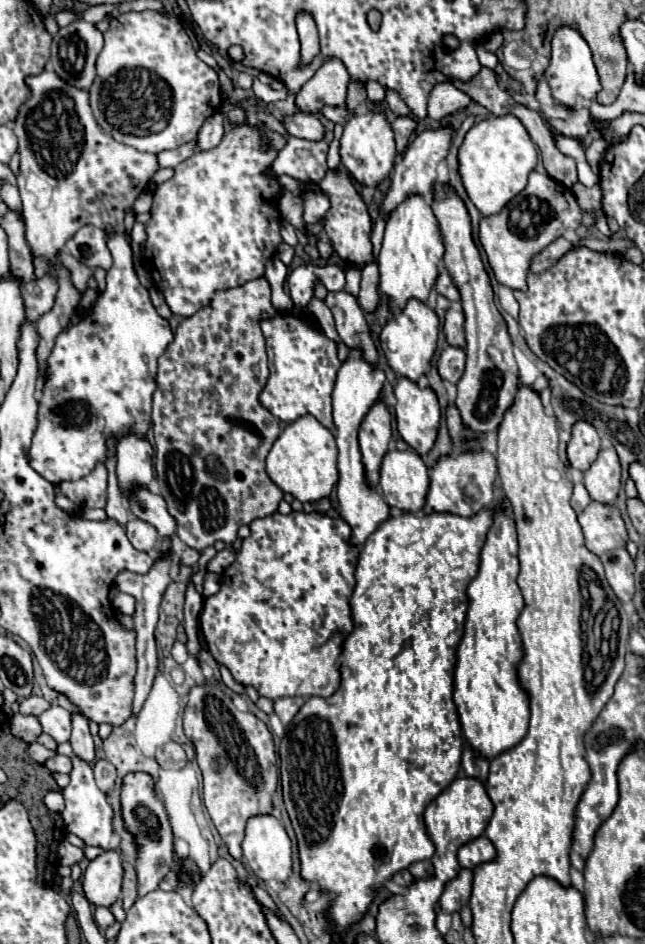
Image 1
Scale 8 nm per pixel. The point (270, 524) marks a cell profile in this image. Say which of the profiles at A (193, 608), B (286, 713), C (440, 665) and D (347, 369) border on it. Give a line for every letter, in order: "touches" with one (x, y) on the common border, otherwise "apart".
A: touches (198, 619)
B: touches (290, 696)
C: touches (347, 636)
D: touches (350, 533)

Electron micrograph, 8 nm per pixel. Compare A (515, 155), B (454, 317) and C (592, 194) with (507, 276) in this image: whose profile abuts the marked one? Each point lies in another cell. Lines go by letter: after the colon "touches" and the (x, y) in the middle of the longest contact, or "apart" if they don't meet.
A: touches (514, 197)
B: apart
C: touches (576, 200)

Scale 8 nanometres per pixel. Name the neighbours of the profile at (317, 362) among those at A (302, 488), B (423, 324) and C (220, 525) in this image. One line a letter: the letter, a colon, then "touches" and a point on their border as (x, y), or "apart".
A: touches (316, 420)
B: apart
C: touches (267, 367)

